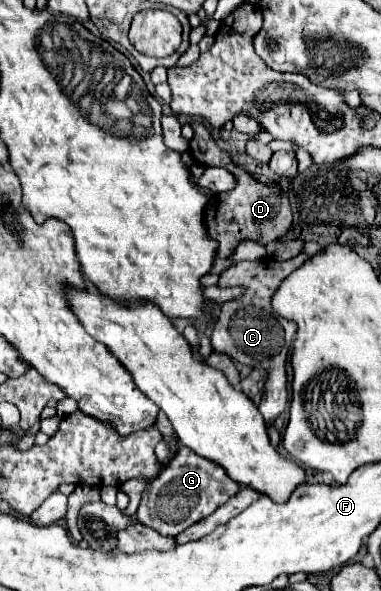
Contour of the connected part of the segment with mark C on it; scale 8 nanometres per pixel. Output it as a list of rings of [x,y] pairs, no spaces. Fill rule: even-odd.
[[[299,255],[293,257],[289,261],[273,261],[273,259],[261,259],[261,261],[239,261],[235,265],[231,265],[219,279],[219,285],[223,287],[233,287],[233,285],[243,285],[247,287],[247,293],[241,299],[229,301],[229,303],[221,303],[221,315],[219,321],[213,327],[213,337],[211,337],[211,345],[215,351],[229,355],[231,359],[249,365],[249,367],[257,367],[261,365],[267,373],[267,385],[263,391],[263,399],[259,403],[259,411],[265,417],[265,423],[271,425],[275,421],[275,417],[287,407],[287,399],[289,399],[289,391],[287,391],[287,355],[297,331],[297,325],[293,321],[283,319],[281,315],[277,315],[271,307],[271,299],[273,293],[279,289],[281,281],[285,277],[289,277],[297,267],[301,267],[307,259],[311,259],[311,255]]]

